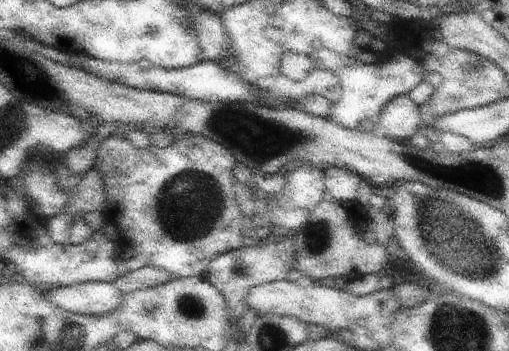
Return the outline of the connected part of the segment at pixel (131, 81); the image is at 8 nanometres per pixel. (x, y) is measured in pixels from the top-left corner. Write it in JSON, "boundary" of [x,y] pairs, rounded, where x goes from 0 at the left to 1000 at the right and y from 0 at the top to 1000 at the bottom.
{"boundary":[[[136,151],[134,160],[134,185],[139,191],[157,194],[167,208],[189,214],[189,222],[198,222],[212,234],[236,236],[275,256],[295,254],[375,282],[393,282],[395,288],[495,288],[503,293],[513,279],[509,251],[501,248],[501,239],[491,239],[481,222],[446,202],[413,168],[358,197],[324,197],[303,185],[285,197],[275,191],[271,177],[216,177],[157,151]]]}

